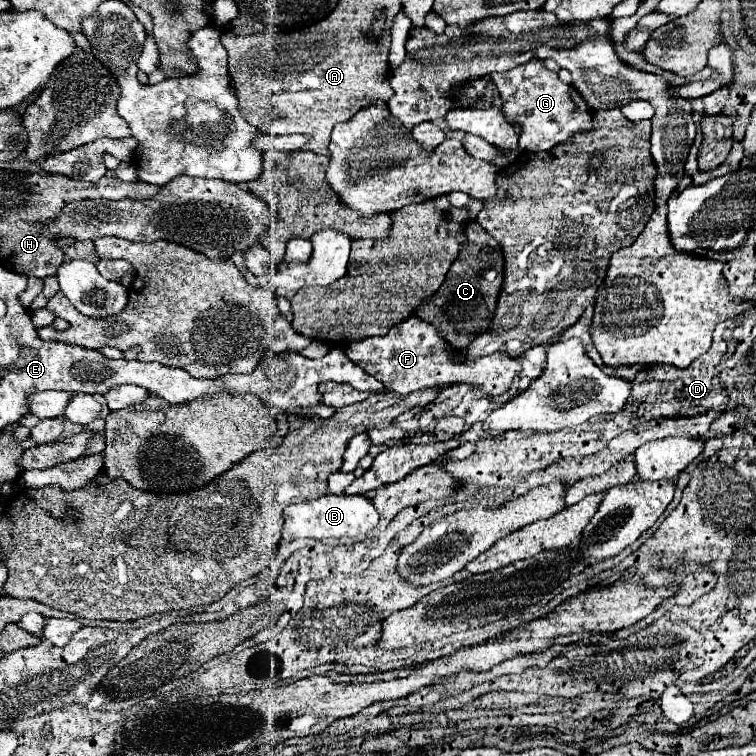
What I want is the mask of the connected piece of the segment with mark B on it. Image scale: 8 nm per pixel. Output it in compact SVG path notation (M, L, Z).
M328 494L328 496L320 496L316 500L308 500L302 504L288 506L284 520L286 520L284 526L288 526L288 522L296 520L296 532L294 532L296 536L294 538L314 538L314 540L360 538L378 524L378 512L366 496L346 496L346 494L334 496L334 494Z

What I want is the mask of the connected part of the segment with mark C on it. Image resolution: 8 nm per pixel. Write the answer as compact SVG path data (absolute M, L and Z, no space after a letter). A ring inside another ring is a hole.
M470 222L466 226L466 238L468 242L452 262L444 284L432 296L432 302L436 304L424 302L414 312L424 322L436 324L438 332L456 350L466 348L466 344L470 344L474 336L484 334L490 328L490 320L494 316L496 300L504 280L504 256L498 242L478 222Z

